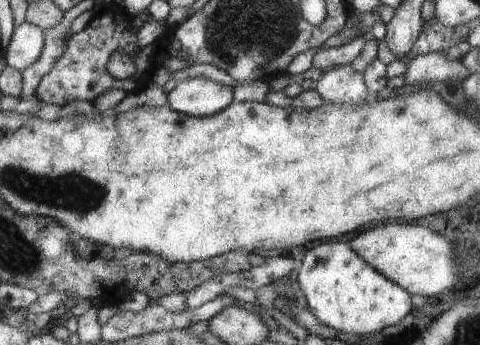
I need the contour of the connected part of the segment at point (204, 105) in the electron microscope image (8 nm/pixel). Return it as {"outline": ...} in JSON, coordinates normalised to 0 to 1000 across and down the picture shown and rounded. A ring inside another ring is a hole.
{"outline":[[[417,220],[373,235],[348,270],[354,316],[404,339],[446,333],[483,299],[481,252]]]}

